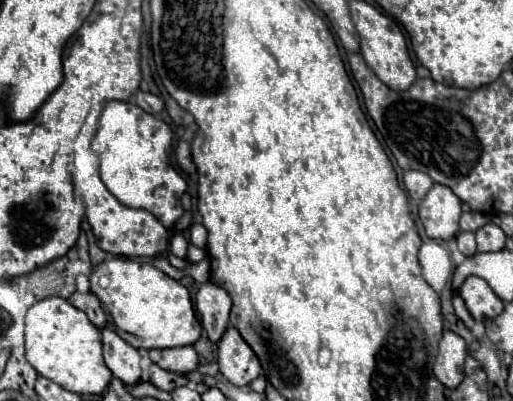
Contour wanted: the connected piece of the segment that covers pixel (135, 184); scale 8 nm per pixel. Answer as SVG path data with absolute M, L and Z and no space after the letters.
M110 101L98 123L90 151L100 159L100 177L108 191L124 205L148 209L166 229L174 229L184 213L180 195L187 191L187 183L170 163L172 129L154 115L146 113L128 101Z

